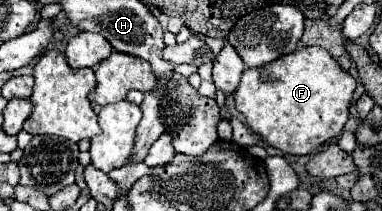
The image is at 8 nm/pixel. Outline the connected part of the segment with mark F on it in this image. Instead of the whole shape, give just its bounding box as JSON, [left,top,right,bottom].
[234,46,356,154]

